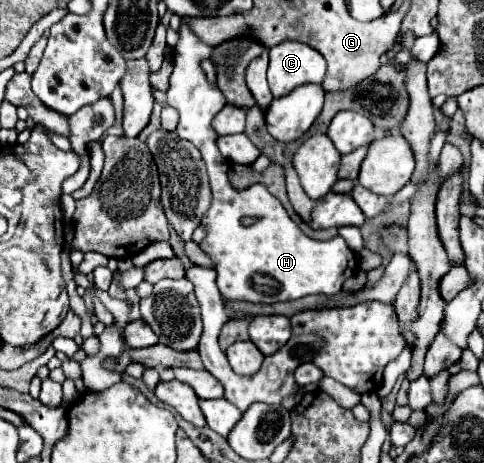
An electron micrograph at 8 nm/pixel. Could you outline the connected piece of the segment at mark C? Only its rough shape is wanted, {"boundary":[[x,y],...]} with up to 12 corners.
{"boundary":[[286,40],[270,50],[274,98],[322,84],[324,56]]}

